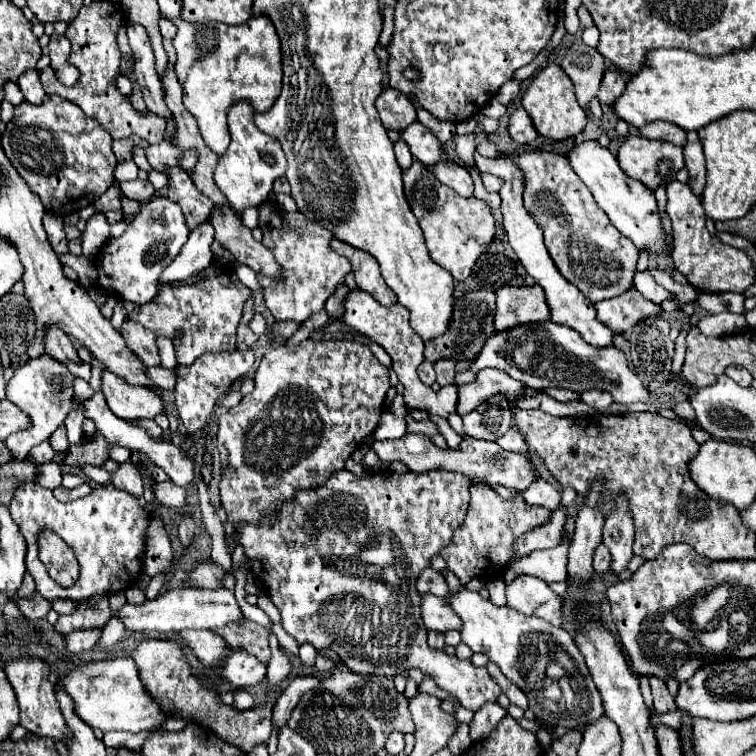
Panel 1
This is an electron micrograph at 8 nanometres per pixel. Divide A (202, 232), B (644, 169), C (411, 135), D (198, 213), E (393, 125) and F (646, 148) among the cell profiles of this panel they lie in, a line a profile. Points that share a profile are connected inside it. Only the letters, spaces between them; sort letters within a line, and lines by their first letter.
A
B F
C
D
E

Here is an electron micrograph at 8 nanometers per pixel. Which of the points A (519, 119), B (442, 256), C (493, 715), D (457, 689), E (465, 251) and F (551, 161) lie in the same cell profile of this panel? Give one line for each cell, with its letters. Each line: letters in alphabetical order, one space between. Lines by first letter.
A
B E
C
D
F

